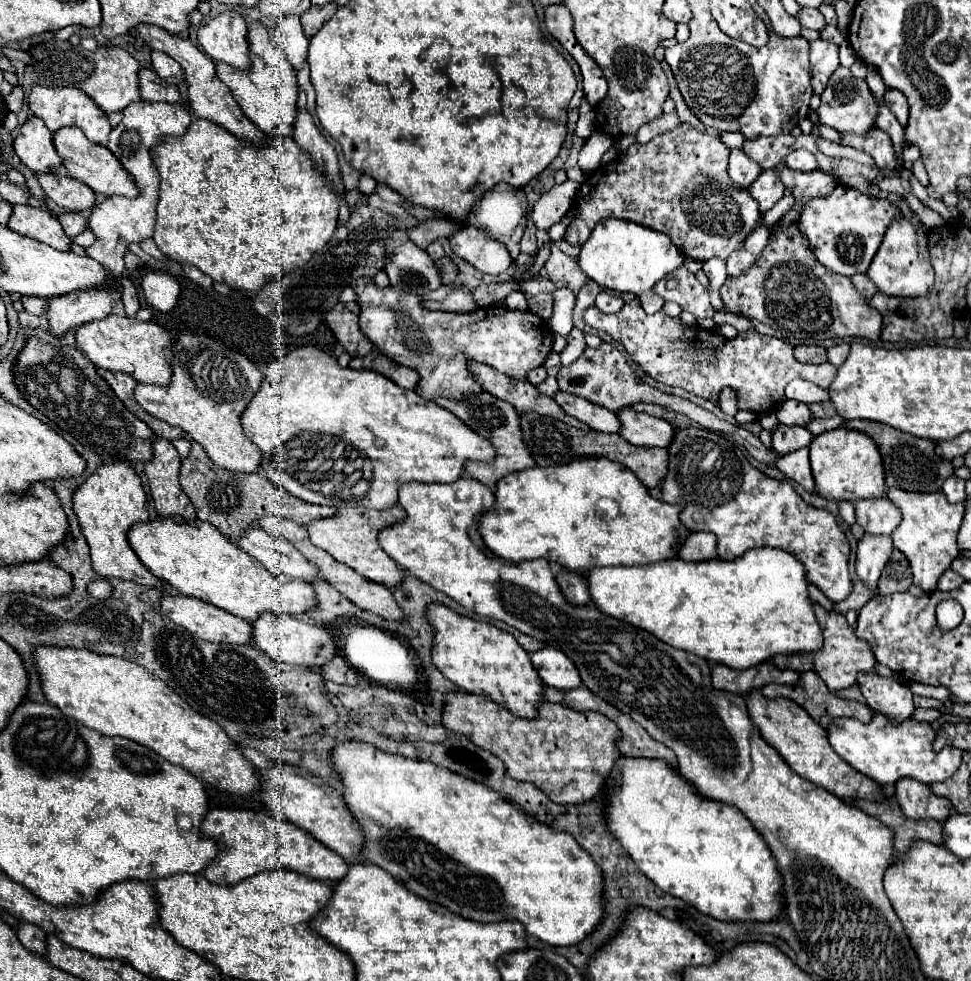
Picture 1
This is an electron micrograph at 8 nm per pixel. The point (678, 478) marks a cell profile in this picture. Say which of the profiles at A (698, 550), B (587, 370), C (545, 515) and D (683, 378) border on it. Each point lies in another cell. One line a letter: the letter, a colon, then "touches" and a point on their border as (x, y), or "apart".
A: touches (714, 536)
B: touches (708, 429)
C: touches (664, 501)
D: apart

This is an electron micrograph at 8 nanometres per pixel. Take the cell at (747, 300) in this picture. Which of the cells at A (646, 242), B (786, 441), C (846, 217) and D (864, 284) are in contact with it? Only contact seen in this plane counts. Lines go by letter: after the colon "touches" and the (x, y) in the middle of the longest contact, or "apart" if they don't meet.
A: apart
B: apart
C: touches (815, 256)
D: touches (857, 290)

